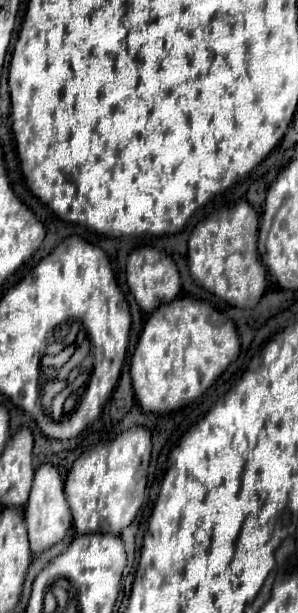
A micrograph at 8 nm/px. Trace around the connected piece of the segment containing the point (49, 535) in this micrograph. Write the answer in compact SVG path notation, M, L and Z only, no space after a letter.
M44 464L36 470L30 500L24 508L24 520L26 520L26 526L28 526L30 550L32 550L34 556L66 538L66 534L72 526L72 514L70 514L70 508L68 508L68 502L66 502L66 496L64 496L64 480L60 478L60 474L54 466Z

